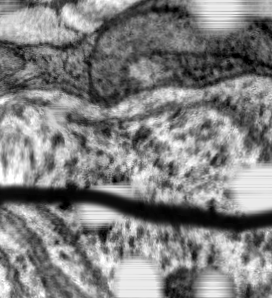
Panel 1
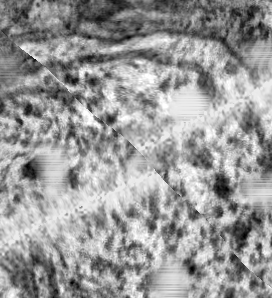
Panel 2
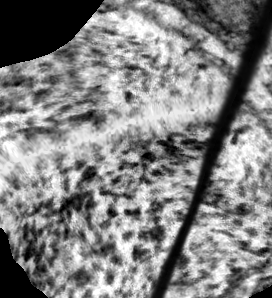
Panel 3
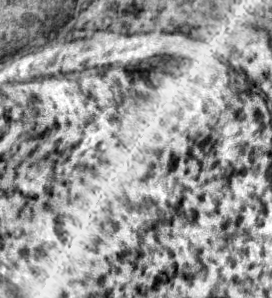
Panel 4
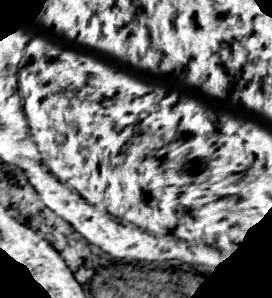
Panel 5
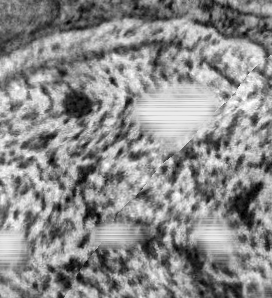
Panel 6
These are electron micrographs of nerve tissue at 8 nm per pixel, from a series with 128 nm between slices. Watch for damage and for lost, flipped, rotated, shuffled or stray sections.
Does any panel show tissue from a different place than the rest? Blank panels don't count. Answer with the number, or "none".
none

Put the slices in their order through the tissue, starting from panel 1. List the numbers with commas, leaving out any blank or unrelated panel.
1, 2, 4, 5, 6, 3

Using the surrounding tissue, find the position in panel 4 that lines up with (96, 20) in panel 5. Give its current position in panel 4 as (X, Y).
(240, 213)

